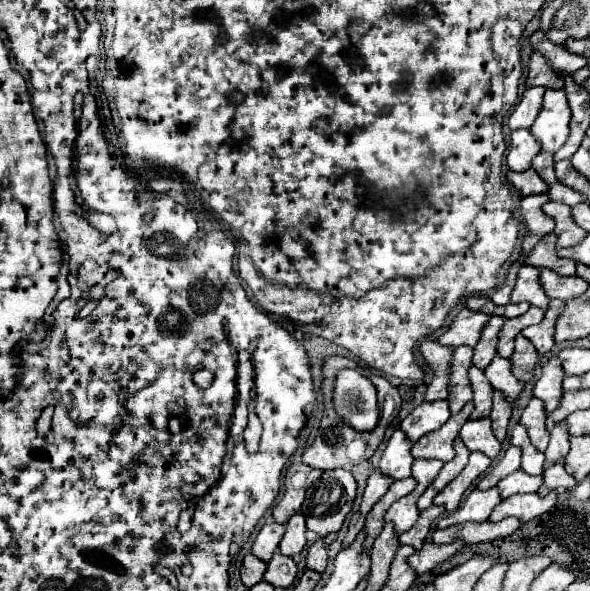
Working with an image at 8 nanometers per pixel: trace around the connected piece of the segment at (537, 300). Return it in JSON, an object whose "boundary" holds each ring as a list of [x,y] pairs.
{"boundary":[[[524,265],[518,273],[518,281],[516,287],[512,291],[512,303],[520,303],[520,301],[528,301],[530,305],[536,305],[540,309],[548,309],[550,297],[544,293],[542,285],[540,285],[540,269]]]}

